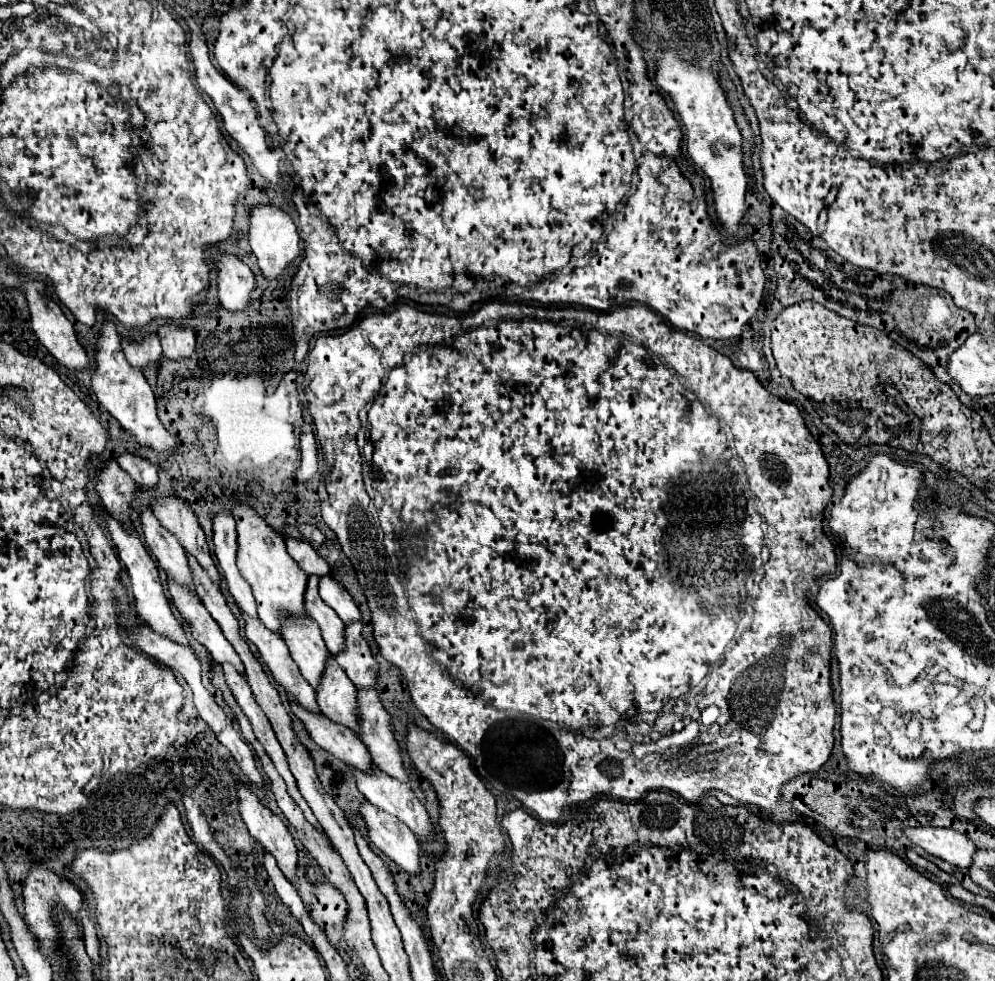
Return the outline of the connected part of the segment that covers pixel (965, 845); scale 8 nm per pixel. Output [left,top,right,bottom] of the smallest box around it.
[906,827,976,867]

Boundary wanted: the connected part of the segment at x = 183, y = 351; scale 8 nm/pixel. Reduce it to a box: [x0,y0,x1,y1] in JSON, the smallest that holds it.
[158,327,196,359]

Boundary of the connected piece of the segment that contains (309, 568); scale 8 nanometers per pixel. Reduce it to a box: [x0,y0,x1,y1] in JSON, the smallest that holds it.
[286,539,330,579]

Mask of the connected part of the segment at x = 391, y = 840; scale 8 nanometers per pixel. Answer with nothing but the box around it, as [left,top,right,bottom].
[360,803,422,875]

